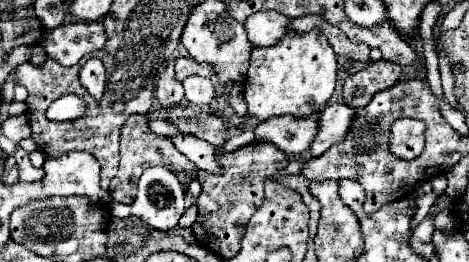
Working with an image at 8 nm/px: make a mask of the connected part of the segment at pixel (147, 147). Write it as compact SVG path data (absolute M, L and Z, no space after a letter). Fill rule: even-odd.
M130 114L128 120L124 122L122 126L122 134L120 134L120 170L118 174L112 178L110 182L110 196L118 202L124 202L124 204L132 204L134 198L136 198L136 184L138 184L138 178L140 174L148 168L148 166L164 166L168 170L174 170L174 172L186 172L188 176L196 178L198 176L198 168L174 146L174 142L166 136L160 136L160 134L154 134L148 126L148 114Z

